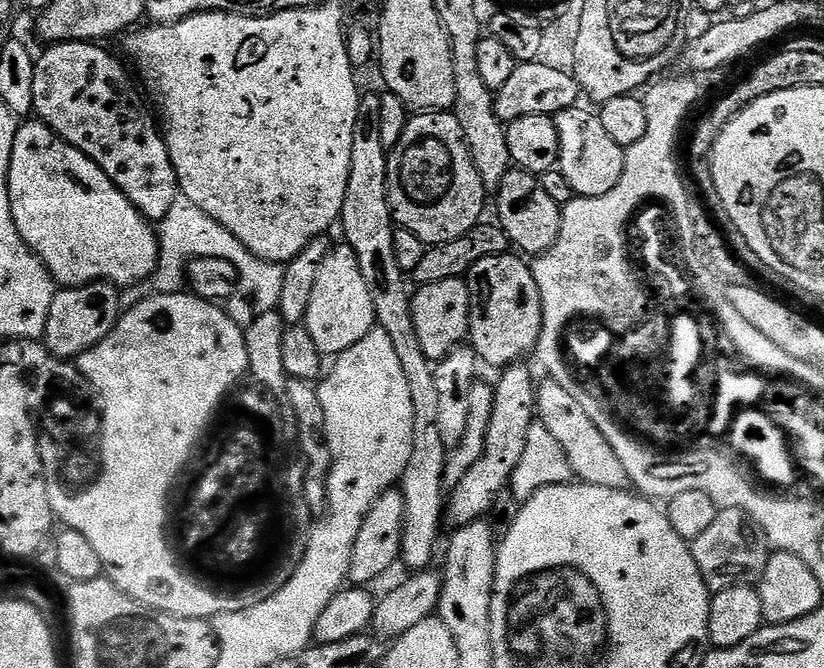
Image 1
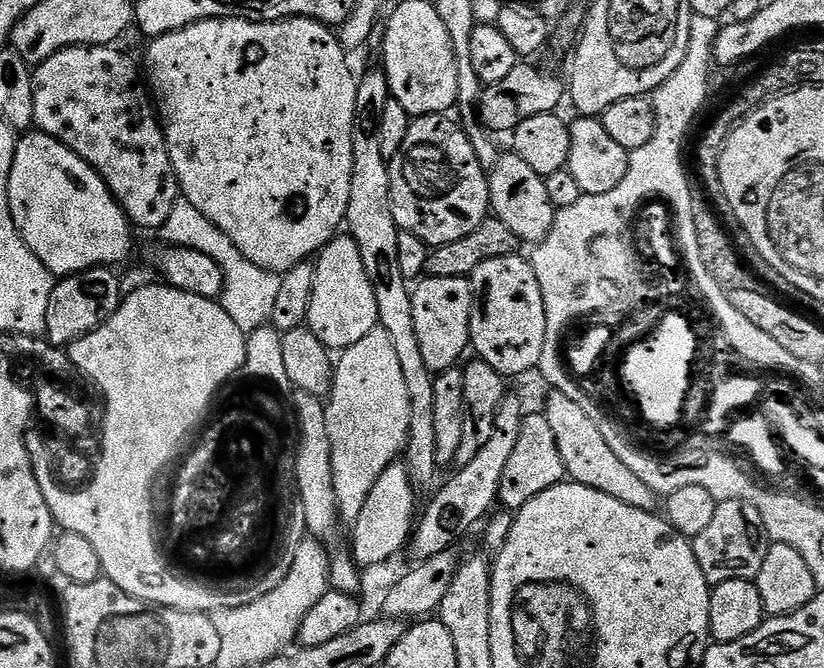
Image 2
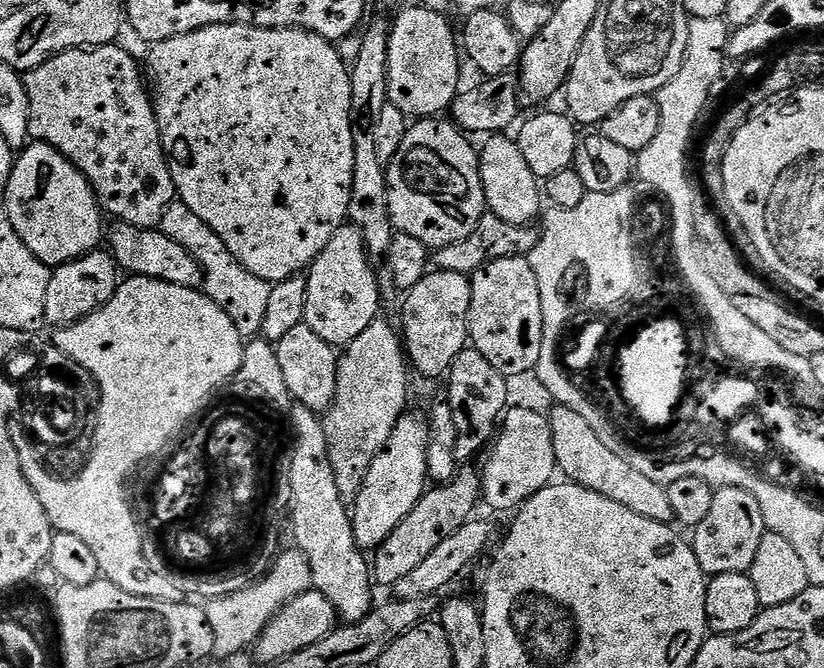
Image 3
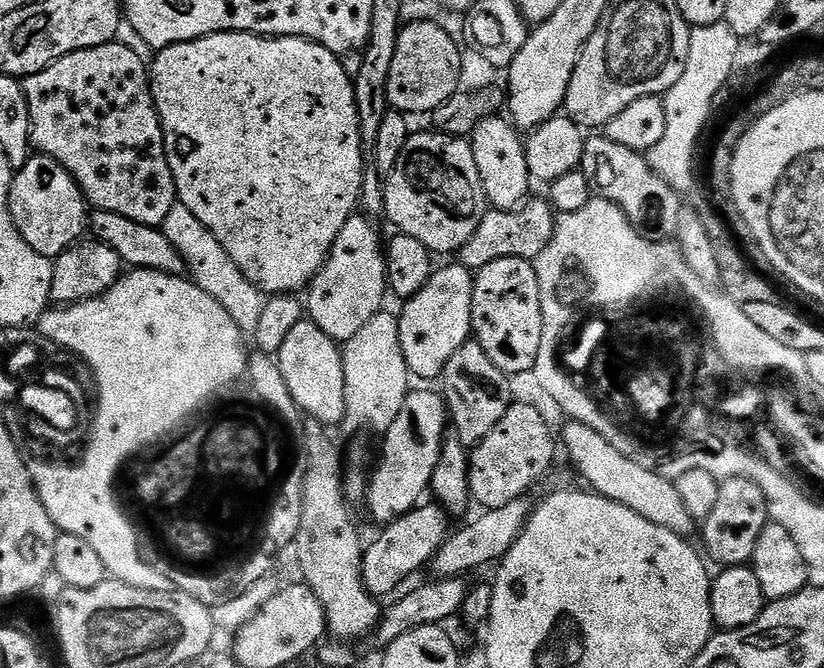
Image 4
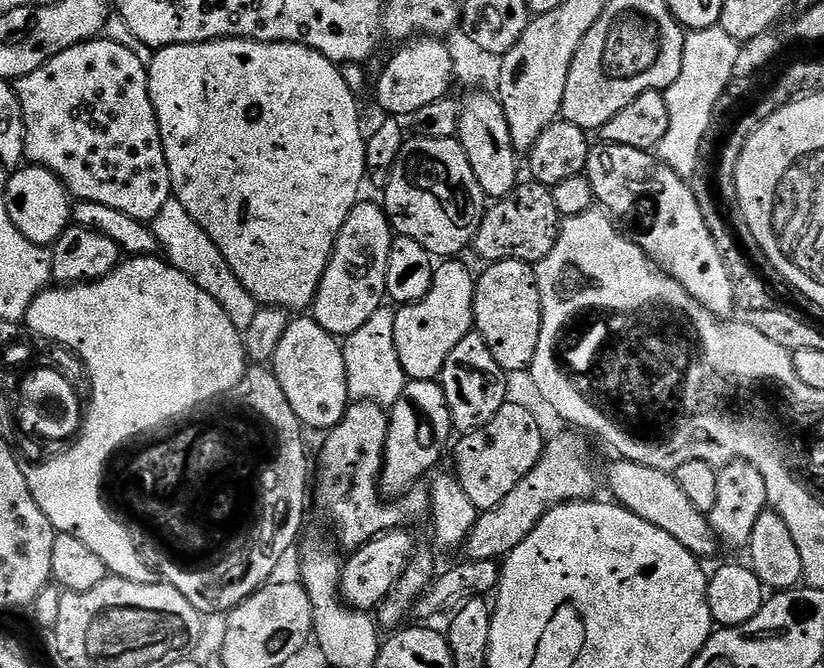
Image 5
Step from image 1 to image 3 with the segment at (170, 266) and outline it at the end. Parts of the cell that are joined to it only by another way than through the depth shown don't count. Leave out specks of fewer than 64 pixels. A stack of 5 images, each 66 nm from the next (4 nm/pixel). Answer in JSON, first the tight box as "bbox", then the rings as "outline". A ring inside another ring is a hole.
{"bbox":[159,199,272,338],"outline":[[[179,199],[166,210],[159,231],[174,238],[178,246],[186,246],[186,250],[194,254],[204,271],[204,295],[209,296],[228,315],[238,334],[245,338],[259,337],[262,333],[262,322],[266,318],[266,309],[270,307],[272,285],[267,280],[250,274],[250,270],[246,270],[246,266],[242,266],[234,258],[234,254],[226,250],[226,242],[222,242],[222,238],[218,238],[218,234],[210,230],[210,226],[206,226],[206,222],[202,222],[202,218],[198,218],[198,214],[194,214],[194,210],[190,210],[190,206]]]}

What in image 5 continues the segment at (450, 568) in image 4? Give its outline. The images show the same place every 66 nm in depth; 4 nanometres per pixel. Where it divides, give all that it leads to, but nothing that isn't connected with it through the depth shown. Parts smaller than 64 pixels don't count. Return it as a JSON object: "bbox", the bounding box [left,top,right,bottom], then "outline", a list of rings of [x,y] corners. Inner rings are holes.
{"bbox":[466,430,596,561],"outline":[[[567,430],[560,437],[547,441],[534,470],[530,470],[530,474],[526,474],[526,478],[522,478],[506,498],[502,498],[498,507],[477,515],[474,530],[466,541],[467,559],[499,561],[514,551],[518,542],[522,542],[552,508],[574,500],[592,500],[596,472],[592,469],[592,452],[588,449],[587,439],[589,437],[579,431]]]}

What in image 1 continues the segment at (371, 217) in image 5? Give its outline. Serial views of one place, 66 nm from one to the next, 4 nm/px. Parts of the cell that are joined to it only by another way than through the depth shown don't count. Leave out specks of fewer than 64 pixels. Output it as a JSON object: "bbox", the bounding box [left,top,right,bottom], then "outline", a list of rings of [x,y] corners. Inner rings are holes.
{"bbox":[303,243,377,358],"outline":[[[337,243],[328,251],[326,258],[322,258],[322,266],[318,266],[318,279],[310,293],[310,310],[306,310],[303,325],[324,358],[340,356],[350,350],[354,342],[362,342],[362,338],[377,327],[374,301],[362,278],[362,269],[358,267],[358,254],[354,254],[350,245]]]}

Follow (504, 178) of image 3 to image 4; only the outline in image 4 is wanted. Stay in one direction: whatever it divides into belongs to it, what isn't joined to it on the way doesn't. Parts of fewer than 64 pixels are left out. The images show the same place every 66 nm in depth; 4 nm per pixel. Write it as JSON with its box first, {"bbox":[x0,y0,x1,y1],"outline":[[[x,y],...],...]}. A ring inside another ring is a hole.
{"bbox":[470,114,530,212],"outline":[[[497,114],[488,116],[473,130],[470,143],[474,150],[474,162],[478,162],[485,201],[493,209],[501,208],[507,212],[521,207],[529,195],[527,192],[530,185],[521,133],[503,115]]]}

